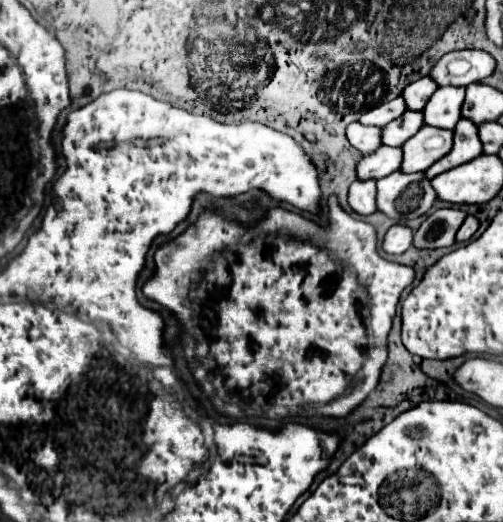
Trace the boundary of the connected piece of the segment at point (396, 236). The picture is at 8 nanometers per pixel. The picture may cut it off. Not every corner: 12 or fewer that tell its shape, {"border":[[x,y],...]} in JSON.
{"border":[[406,225],[388,229],[382,249],[402,255],[412,245],[412,231]]}

